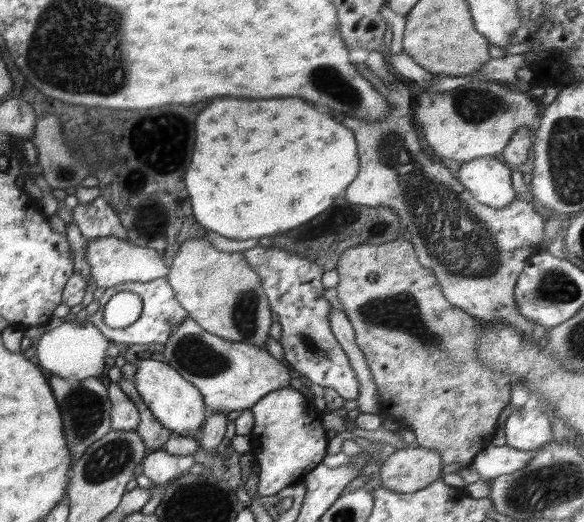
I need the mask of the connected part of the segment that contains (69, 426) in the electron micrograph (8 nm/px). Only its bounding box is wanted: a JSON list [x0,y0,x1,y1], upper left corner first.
[48,375,111,466]

